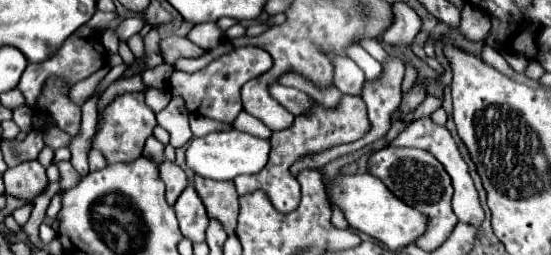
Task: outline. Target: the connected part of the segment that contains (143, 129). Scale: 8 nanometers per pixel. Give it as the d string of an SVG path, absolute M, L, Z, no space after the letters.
M141 92L117 96L105 108L103 118L105 120L101 124L101 130L95 138L95 142L93 142L93 148L103 152L103 156L107 158L107 164L125 164L125 162L133 162L135 158L139 158L143 152L145 140L153 134L153 128L157 126L155 112L145 104L145 96Z

